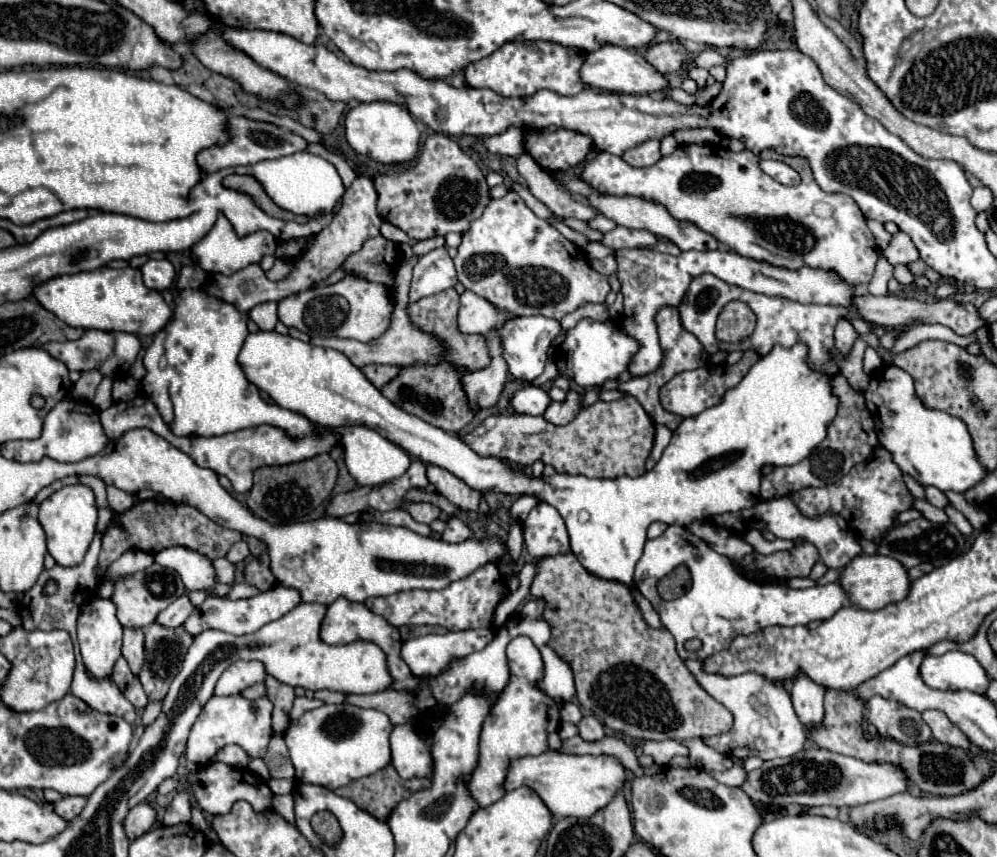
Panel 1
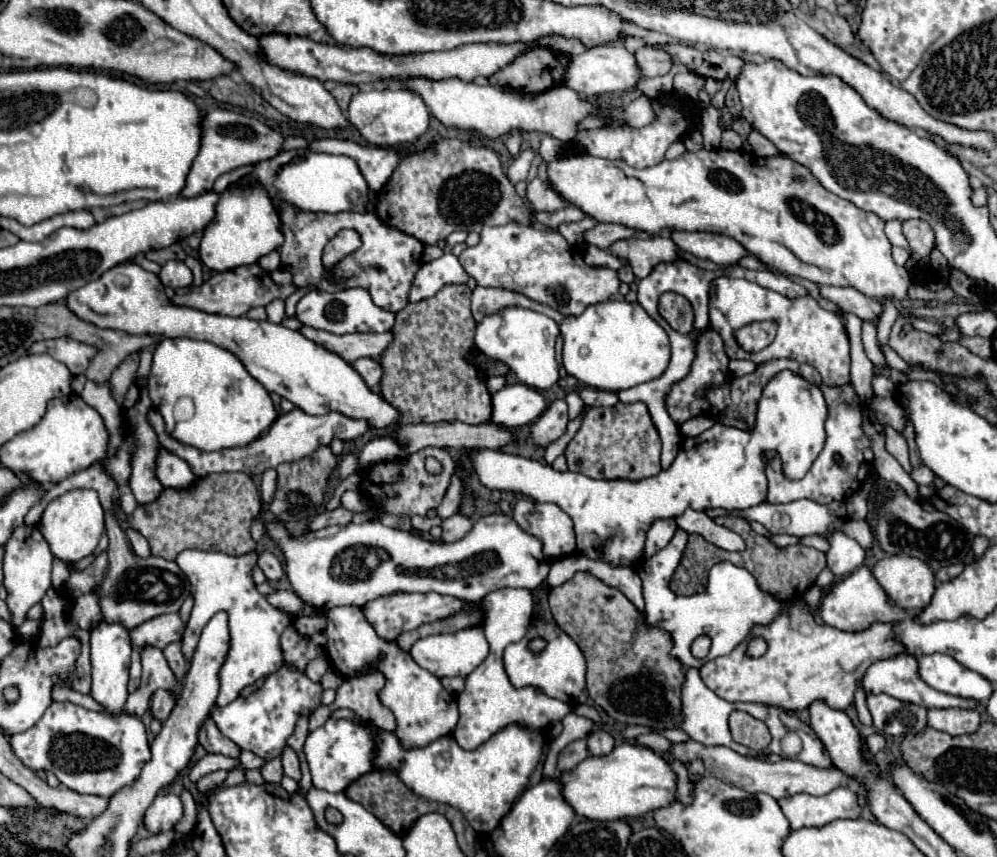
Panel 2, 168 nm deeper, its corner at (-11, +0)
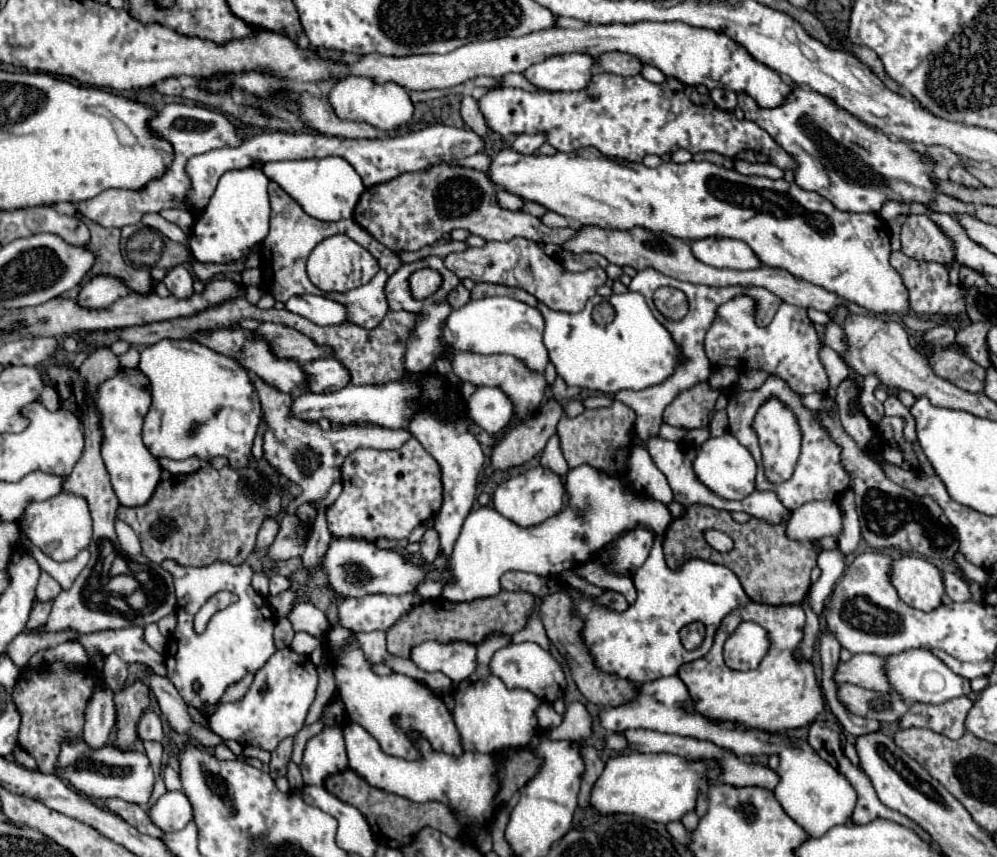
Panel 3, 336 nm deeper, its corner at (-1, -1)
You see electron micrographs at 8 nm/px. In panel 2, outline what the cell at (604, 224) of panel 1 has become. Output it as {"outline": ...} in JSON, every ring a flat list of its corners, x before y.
{"outline":[[584,217,582,221,576,221,576,223,562,223,558,231,562,233,562,237,566,237,566,241,570,241,570,245,576,245,578,241,584,243,584,233,594,225,596,221,592,217]]}

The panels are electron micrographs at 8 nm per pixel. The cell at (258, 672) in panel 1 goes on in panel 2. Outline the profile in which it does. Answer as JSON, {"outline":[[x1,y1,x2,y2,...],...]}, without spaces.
{"outline":[[186,549,176,557,176,563,184,571,184,575,188,577,194,589,194,609,182,637,182,651,186,659,192,657,198,645,200,633,204,625,212,619,212,615,216,615,218,611,228,613,230,653,224,667,220,669,220,695,216,701,216,705,226,705,234,701,244,687,256,683,260,677,268,677,270,673,276,673,282,667,278,635,286,625,292,625,292,615,286,613,284,609,272,607,264,599,264,595,256,591,254,581,250,577,252,567,256,565,256,553,232,557,220,551]]}

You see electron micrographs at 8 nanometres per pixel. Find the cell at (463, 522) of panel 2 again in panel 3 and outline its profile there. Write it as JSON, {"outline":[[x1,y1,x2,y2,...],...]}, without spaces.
{"outline":[[428,528,424,538,420,540,420,556,422,556,422,562,432,562,436,558,440,550,440,540,438,540,438,534,436,530]]}

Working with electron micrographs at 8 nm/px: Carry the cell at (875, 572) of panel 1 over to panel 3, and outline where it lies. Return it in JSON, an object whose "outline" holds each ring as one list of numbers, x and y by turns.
{"outline":[[904,556,894,562,892,584,898,596,912,608,932,612,942,606,942,572,920,556]]}

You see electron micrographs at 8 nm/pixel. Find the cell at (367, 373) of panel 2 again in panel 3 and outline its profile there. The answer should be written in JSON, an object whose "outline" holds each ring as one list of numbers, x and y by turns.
{"outline":[[318,358,302,366,306,380,308,380,308,390,318,392,318,394,328,394,348,386,350,384,350,374,348,370,336,360,336,358]]}

